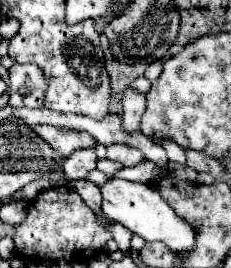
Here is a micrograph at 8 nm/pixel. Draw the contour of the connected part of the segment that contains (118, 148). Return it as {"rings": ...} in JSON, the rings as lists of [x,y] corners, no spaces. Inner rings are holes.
{"rings":[[[109,145],[107,147],[107,159],[119,161],[125,167],[135,167],[141,161],[145,161],[145,157],[141,155],[139,149],[133,149],[133,147],[127,147],[127,145]]]}

